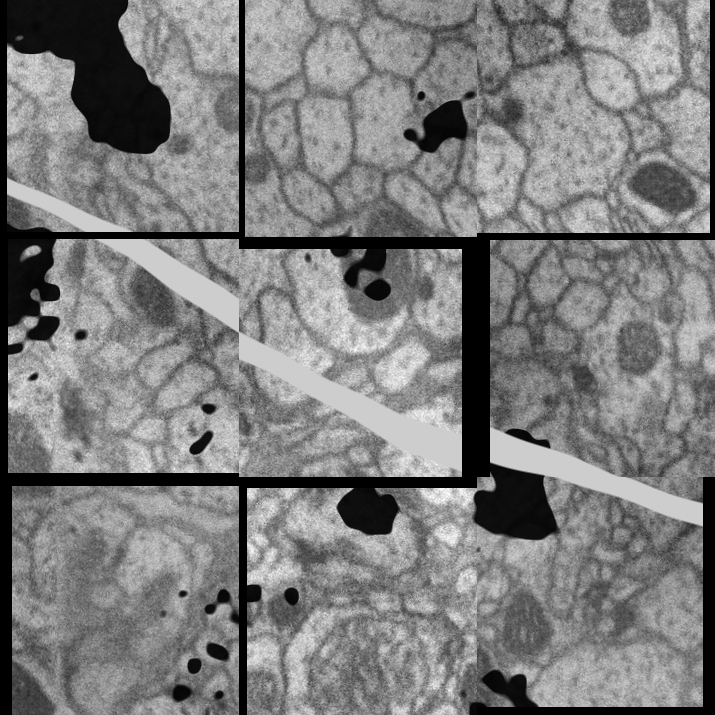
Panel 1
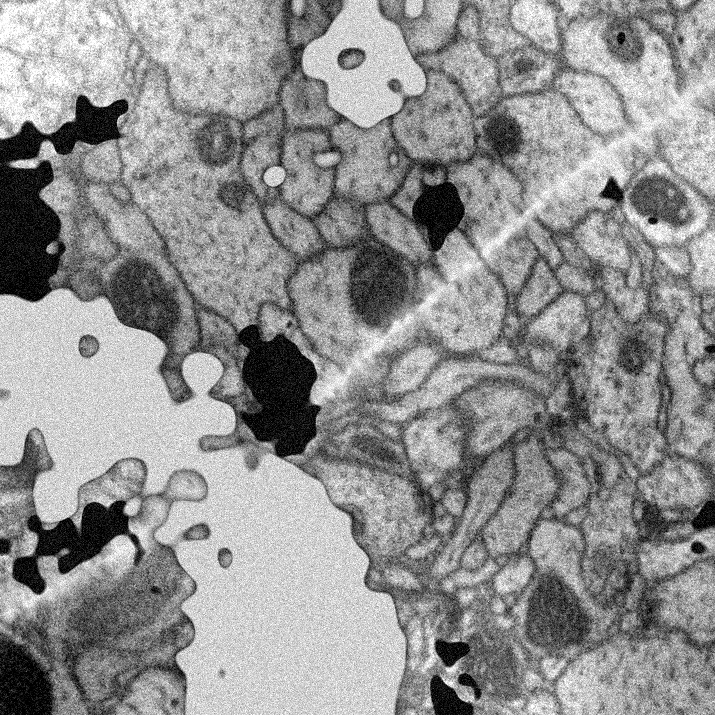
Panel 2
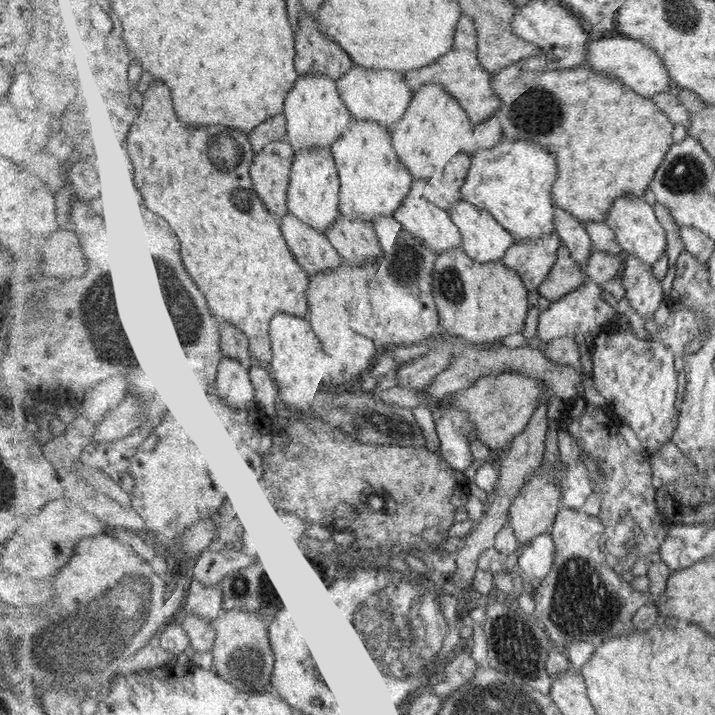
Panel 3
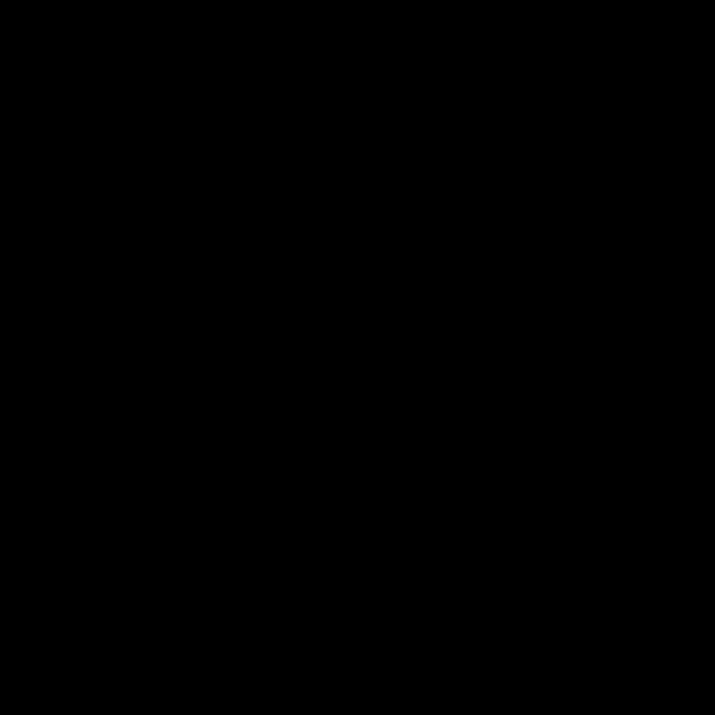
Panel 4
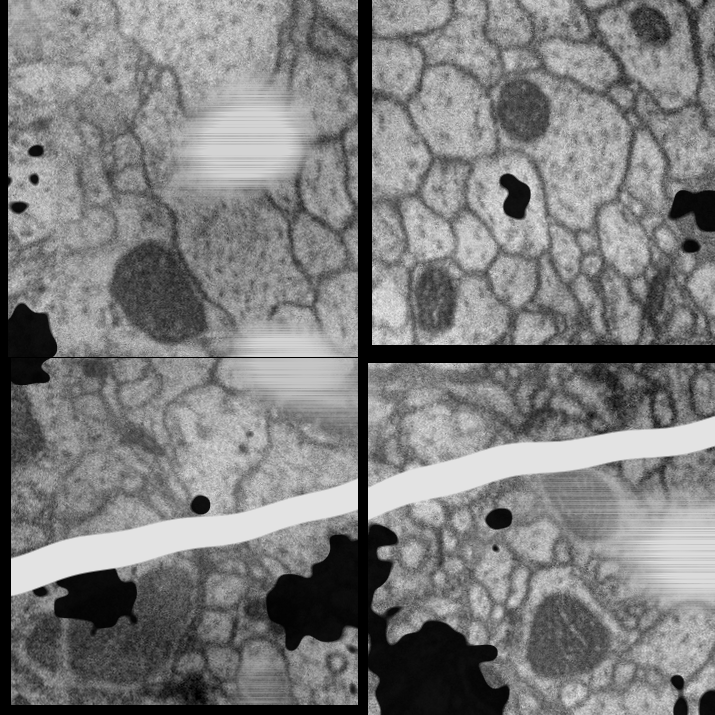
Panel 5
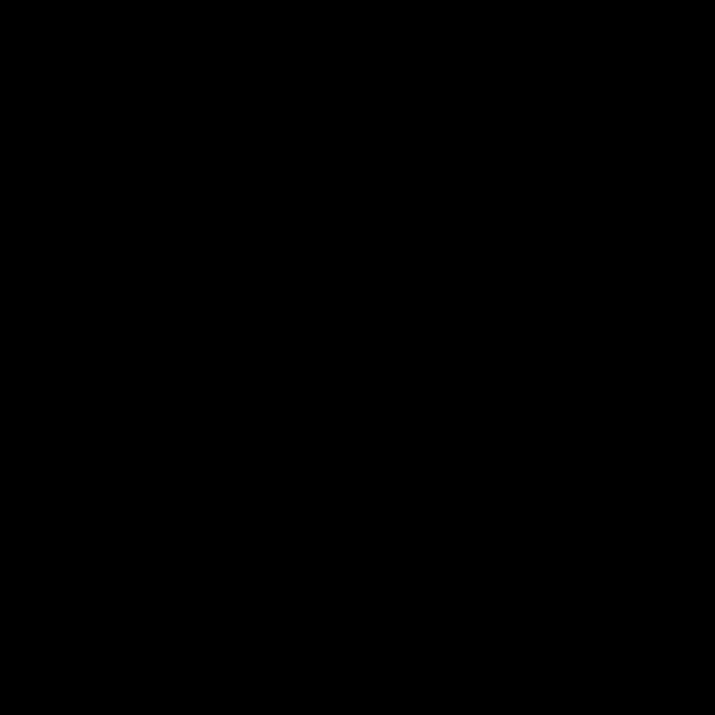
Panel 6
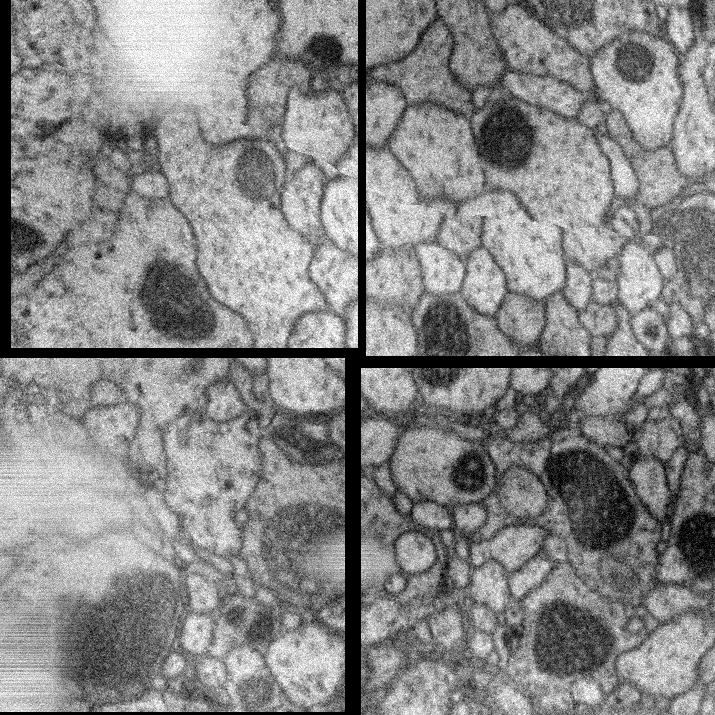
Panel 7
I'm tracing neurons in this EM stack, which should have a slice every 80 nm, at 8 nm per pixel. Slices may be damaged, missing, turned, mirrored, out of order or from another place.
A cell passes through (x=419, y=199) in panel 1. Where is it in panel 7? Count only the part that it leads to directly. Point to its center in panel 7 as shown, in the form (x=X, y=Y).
(x=444, y=271)

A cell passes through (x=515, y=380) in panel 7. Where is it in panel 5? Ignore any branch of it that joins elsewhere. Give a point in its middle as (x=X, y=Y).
(x=534, y=329)

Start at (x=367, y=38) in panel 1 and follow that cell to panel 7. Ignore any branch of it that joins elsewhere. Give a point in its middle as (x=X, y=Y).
(x=375, y=111)

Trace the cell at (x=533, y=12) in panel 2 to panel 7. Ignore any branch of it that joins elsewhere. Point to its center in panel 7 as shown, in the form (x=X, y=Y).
(x=531, y=47)

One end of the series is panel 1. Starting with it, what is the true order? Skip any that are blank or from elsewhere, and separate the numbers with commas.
1, 2, 3, 5, 7

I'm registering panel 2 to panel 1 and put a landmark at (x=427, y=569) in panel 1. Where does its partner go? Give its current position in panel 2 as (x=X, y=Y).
(x=432, y=540)

